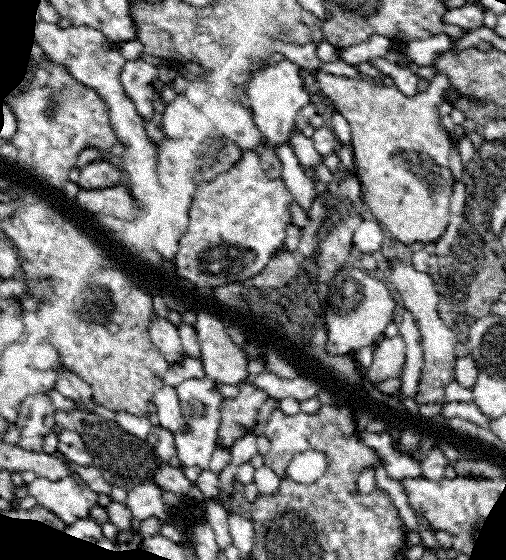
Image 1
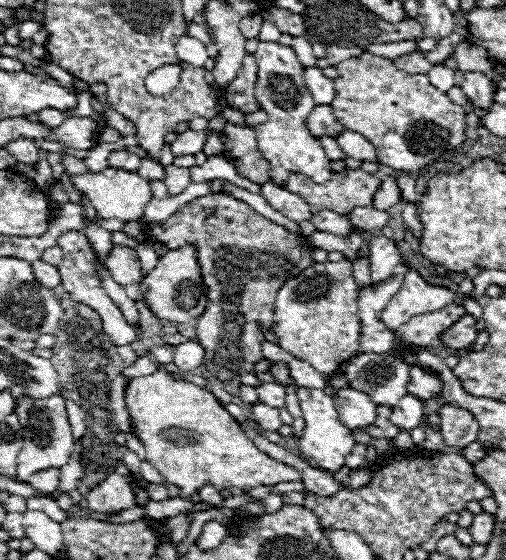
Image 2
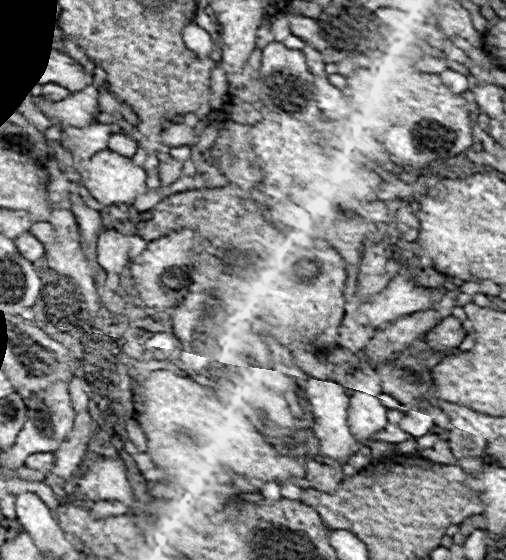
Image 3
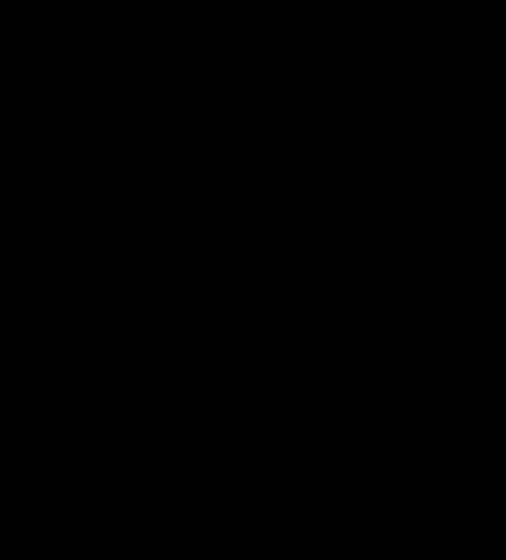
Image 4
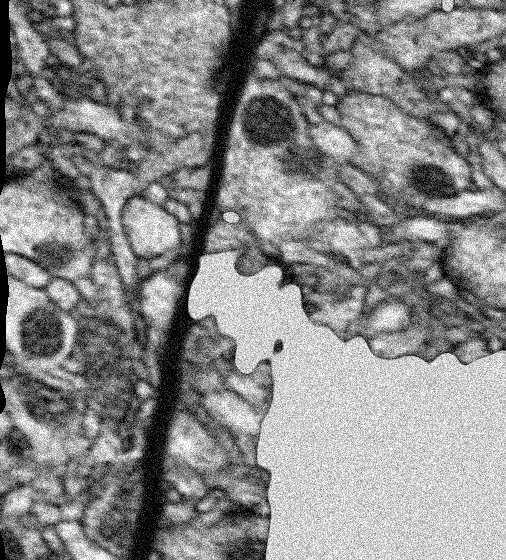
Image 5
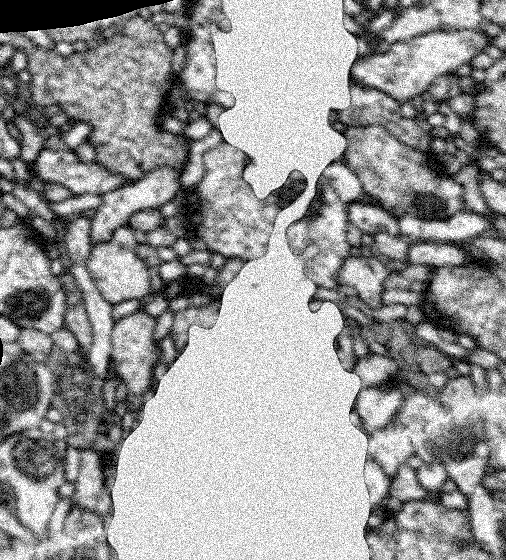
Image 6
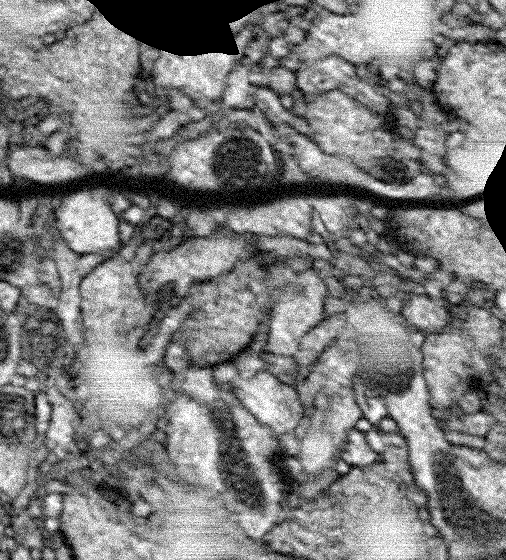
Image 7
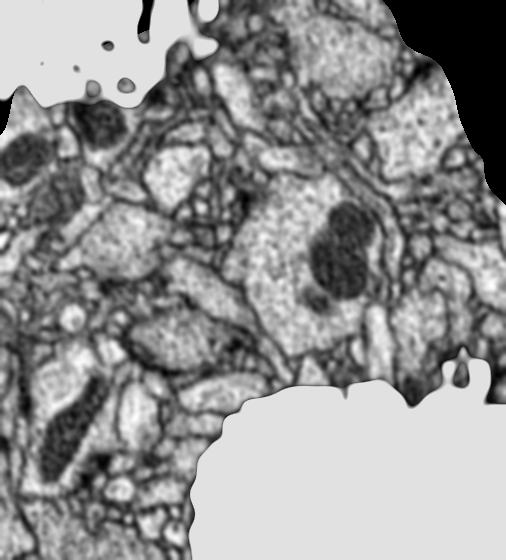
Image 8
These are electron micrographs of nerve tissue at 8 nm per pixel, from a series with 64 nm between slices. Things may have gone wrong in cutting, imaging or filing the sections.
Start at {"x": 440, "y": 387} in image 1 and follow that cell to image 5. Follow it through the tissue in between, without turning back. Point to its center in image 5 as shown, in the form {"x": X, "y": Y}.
{"x": 104, "y": 273}

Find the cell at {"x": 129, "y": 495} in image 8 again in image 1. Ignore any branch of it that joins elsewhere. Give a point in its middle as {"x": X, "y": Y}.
{"x": 234, "y": 120}

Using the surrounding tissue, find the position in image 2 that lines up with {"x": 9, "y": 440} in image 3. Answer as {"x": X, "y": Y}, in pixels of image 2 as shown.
{"x": 10, "y": 461}

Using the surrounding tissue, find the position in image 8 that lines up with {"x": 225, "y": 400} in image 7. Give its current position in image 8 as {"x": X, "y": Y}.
{"x": 112, "y": 384}

